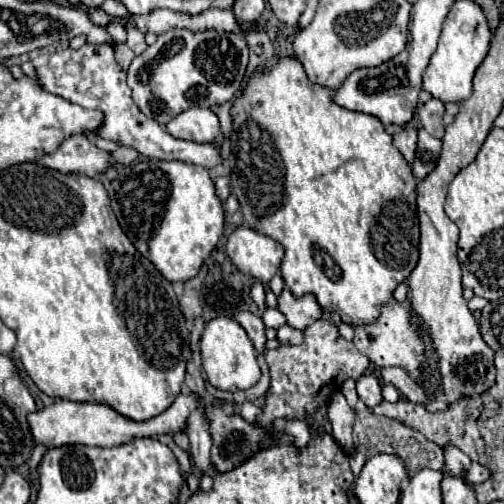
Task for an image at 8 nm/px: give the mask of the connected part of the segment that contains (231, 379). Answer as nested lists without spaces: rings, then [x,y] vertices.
[[[217,317],[211,319],[201,335],[201,357],[203,357],[203,369],[207,373],[207,381],[221,389],[221,391],[243,391],[253,387],[259,377],[261,369],[255,359],[255,349],[243,327],[229,317]]]

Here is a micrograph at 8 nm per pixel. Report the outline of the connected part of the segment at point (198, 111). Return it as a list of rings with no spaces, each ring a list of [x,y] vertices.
[[[191,107],[189,111],[183,111],[165,125],[165,131],[177,139],[189,139],[197,143],[215,141],[215,137],[221,133],[217,115],[207,107]]]

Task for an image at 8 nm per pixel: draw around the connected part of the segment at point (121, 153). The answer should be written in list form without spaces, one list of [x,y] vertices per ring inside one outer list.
[[[119,147],[119,149],[111,151],[113,163],[119,163],[119,165],[131,165],[137,157],[139,157],[139,153],[135,149],[129,149],[129,147]]]

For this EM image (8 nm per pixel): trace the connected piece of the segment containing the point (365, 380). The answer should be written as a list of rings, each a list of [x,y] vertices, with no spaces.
[[[371,373],[357,379],[357,393],[367,407],[375,407],[377,403],[381,403],[381,385]]]

